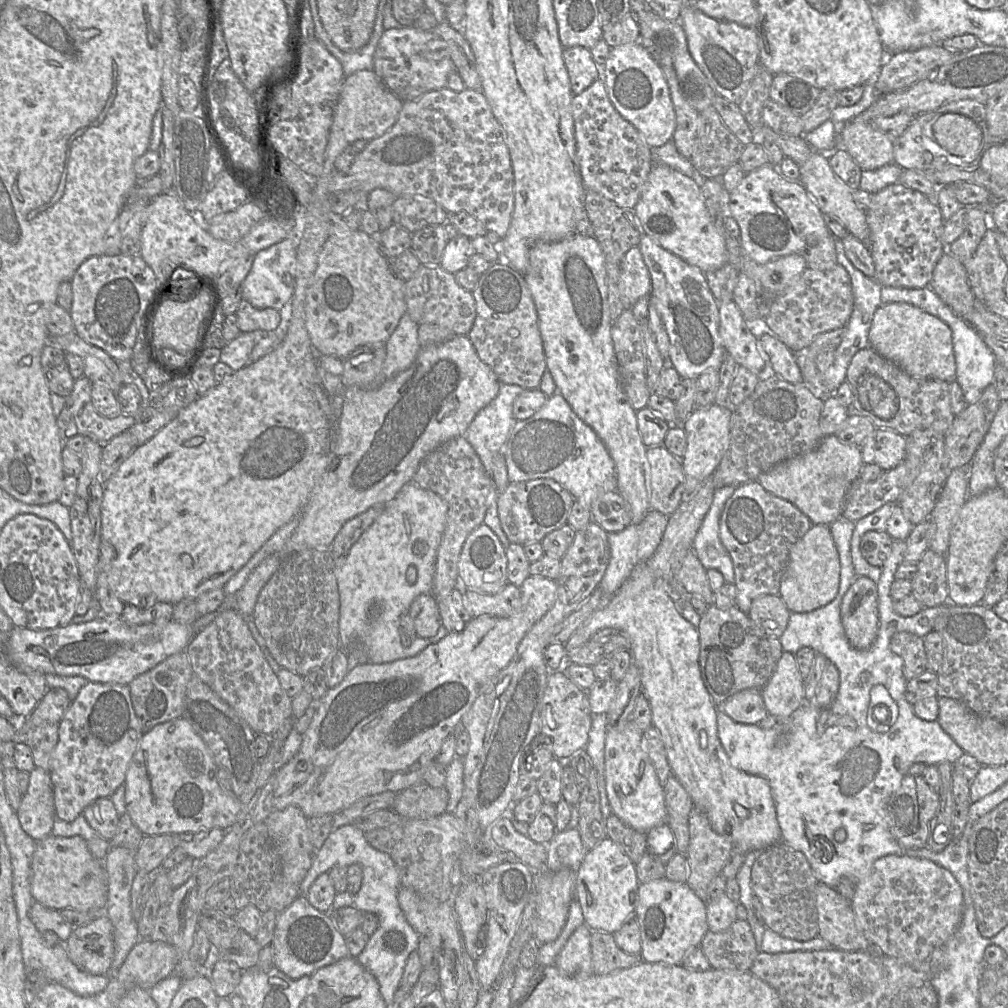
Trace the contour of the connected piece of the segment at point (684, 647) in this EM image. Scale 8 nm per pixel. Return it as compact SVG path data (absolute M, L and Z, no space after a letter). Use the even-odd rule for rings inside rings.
M646 562L637 564L610 600L594 612L570 637L565 644L567 653L587 643L597 631L603 628L616 629L629 640L632 662L638 667L641 675L641 693L649 702L652 726L660 732L672 774L691 797L693 806L707 815L712 829L731 840L734 852L747 854L755 850L765 850L782 842L775 802L768 780L734 768L718 737L717 707L706 689L699 666L698 630L675 609L673 600L665 593L660 581ZM735 804L749 810L746 818L741 819L737 816L734 810Z

